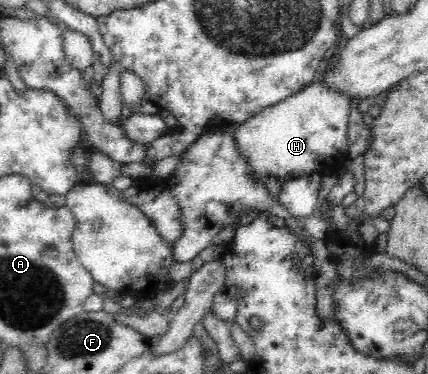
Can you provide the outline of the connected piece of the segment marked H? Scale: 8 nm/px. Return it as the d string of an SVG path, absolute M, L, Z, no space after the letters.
M316 80L291 97L285 98L283 102L263 110L261 114L255 114L255 117L240 124L235 131L236 145L247 159L247 165L251 167L255 177L263 181L269 176L283 180L291 176L310 174L312 171L317 171L322 176L337 173L346 167L348 160L348 102L347 95L330 88L324 81Z

